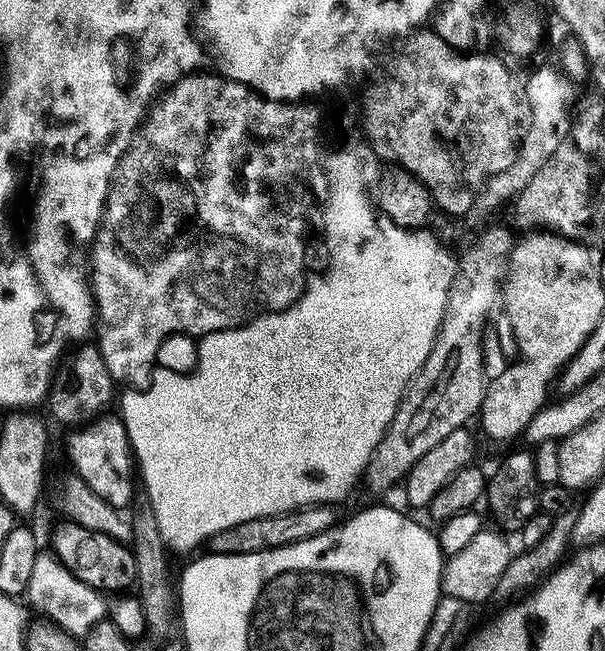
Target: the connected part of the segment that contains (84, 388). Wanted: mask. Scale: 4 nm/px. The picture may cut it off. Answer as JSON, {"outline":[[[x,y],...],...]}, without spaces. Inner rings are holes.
{"outline":[[[88,346],[77,347],[75,351],[61,359],[53,375],[52,386],[48,390],[46,408],[49,408],[53,418],[58,423],[65,424],[68,430],[79,430],[95,424],[107,413],[104,411],[111,406],[112,399],[118,391],[116,380],[110,374],[106,366],[106,358],[102,358],[99,347],[84,347]]]}

